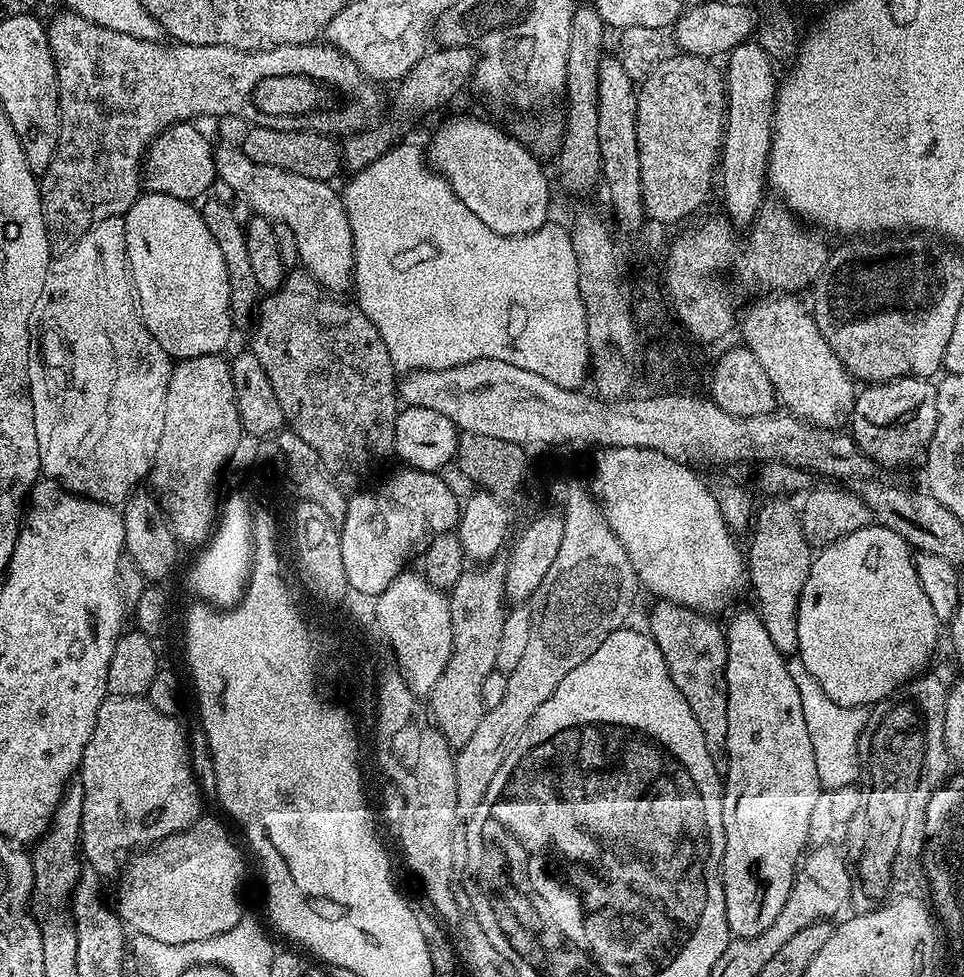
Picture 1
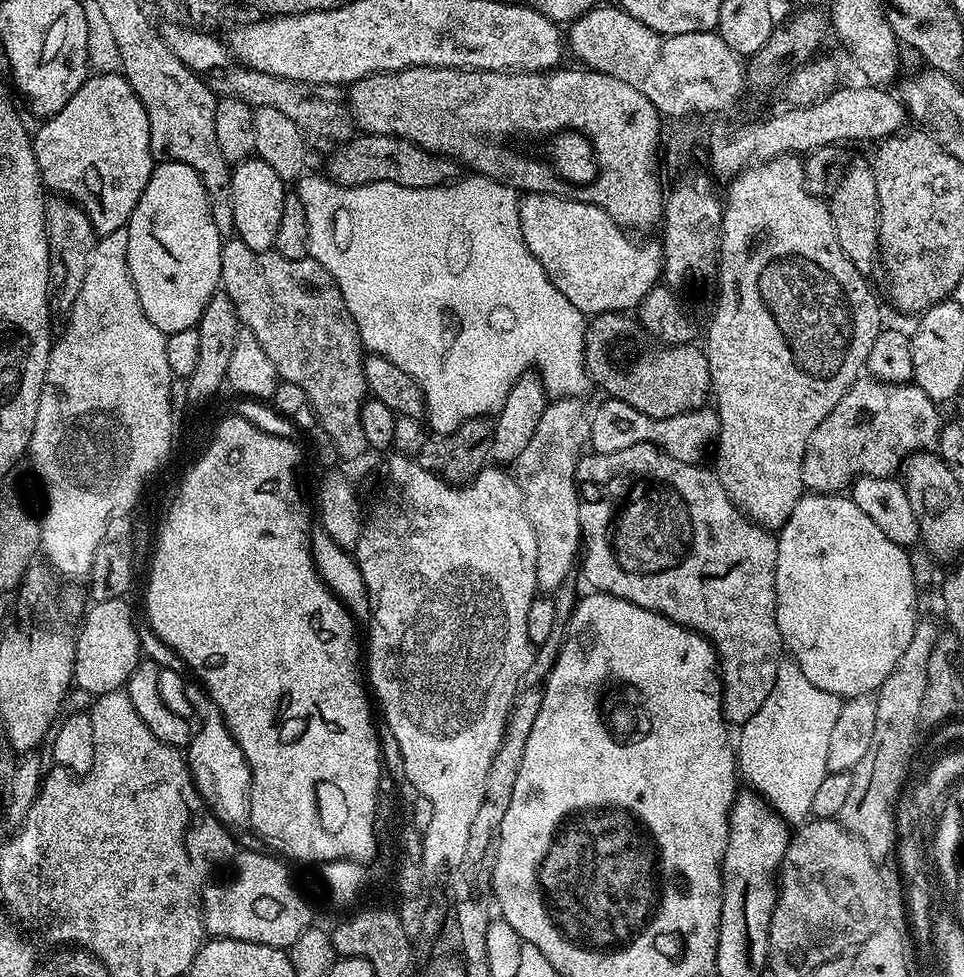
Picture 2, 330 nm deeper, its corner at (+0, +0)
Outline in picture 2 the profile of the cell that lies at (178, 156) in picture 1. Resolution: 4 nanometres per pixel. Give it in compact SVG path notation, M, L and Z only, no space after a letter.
M119 71L100 72L89 75L88 79L74 90L74 98L58 110L58 114L47 117L40 129L32 136L34 158L38 162L40 182L49 193L71 198L79 204L90 218L97 237L114 234L114 230L125 227L132 217L142 190L152 177L154 161L150 150L150 122L146 110L130 82Z

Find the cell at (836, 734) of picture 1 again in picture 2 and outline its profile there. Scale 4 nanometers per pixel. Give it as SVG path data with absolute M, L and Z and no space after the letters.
M785 658L778 666L778 678L774 678L774 686L758 709L758 714L750 718L740 729L738 736L738 772L749 780L751 787L771 807L781 820L792 826L799 826L812 816L812 803L818 786L822 786L822 778L829 774L826 766L826 750L830 750L830 729L838 718L841 697L830 694L826 690L818 690L806 674L797 666L795 660Z

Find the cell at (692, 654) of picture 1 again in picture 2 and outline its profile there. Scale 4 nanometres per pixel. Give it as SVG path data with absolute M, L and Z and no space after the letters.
M642 444L618 450L617 453L598 453L593 451L580 457L576 467L578 495L580 498L580 535L582 537L582 566L584 576L588 579L588 588L598 592L609 592L611 596L622 598L626 602L634 602L634 606L642 606L651 612L660 612L670 618L675 624L681 624L692 632L699 632L712 643L716 650L716 659L720 662L720 682L724 697L722 710L724 719L732 726L743 726L758 709L770 689L774 686L774 678L778 678L778 666L785 659L786 649L784 639L778 630L776 621L776 536L761 524L755 524L749 516L744 515L736 503L728 497L727 490L716 479L711 467L704 468L703 463L687 464L680 462L670 454L658 448L655 444Z

